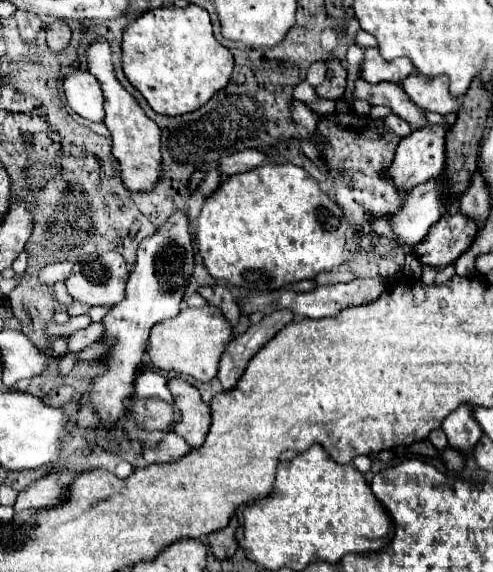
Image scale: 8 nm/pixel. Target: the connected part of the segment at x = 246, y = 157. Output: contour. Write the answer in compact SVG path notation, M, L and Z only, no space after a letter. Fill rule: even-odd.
M246 150L240 154L230 154L226 158L222 158L222 162L218 164L222 178L228 178L232 174L240 174L246 170L252 170L256 166L260 166L264 162L264 154L260 154L258 150Z

